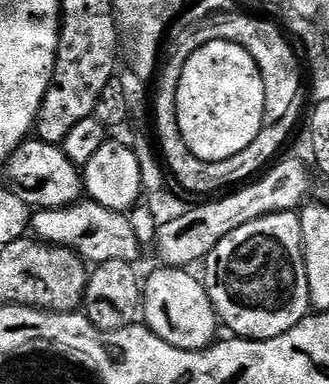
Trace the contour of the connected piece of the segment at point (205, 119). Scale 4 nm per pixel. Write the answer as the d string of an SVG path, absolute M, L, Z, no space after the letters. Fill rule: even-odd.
M216 39L204 46L186 60L186 68L182 68L182 76L178 84L178 128L182 128L182 140L186 140L188 150L207 162L226 160L246 144L258 137L265 126L264 109L266 108L265 93L263 91L263 76L260 74L259 64L244 45L226 39Z

